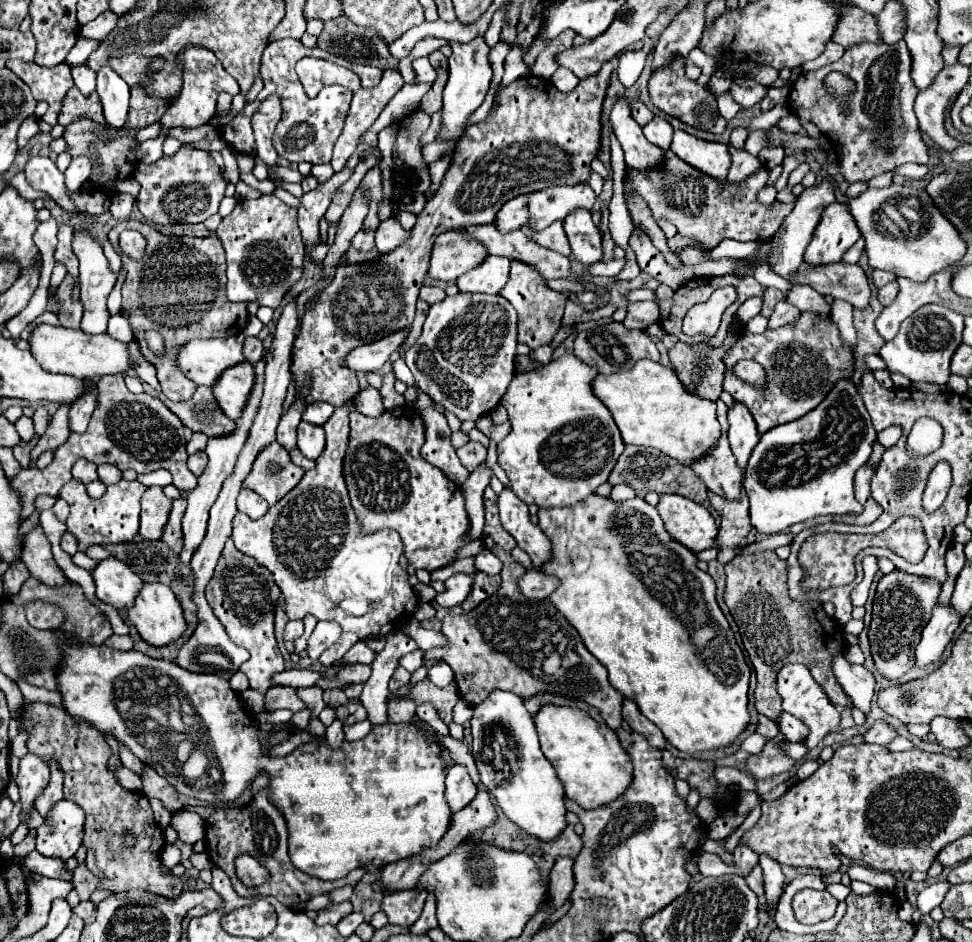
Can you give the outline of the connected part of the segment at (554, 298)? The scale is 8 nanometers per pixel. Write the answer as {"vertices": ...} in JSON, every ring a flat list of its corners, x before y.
{"vertices":[[512,260,510,278,500,294,506,300,510,300,510,304,518,310,518,340,526,342,532,350,542,344,548,344,556,336,556,332,560,330,564,306,570,300,566,294,548,288,546,278,538,270,534,270,530,264,520,260]]}

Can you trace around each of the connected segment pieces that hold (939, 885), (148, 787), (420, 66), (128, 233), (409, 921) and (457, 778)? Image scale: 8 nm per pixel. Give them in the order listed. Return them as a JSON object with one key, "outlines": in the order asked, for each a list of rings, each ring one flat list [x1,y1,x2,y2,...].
{"outlines":[[[944,880,944,882,936,882,936,884,930,884,926,886,920,894,918,894,918,910,926,916,930,914,930,910,938,904,942,904,944,900,944,894,950,890,950,884]],[[144,764,144,770,140,774,140,780,142,780,142,792,148,796,148,798,158,798,164,802,164,806,170,810,170,812,176,812,176,810,182,810,184,804,178,800,178,792,174,786,168,784,166,778,162,778,152,766]],[[426,56,424,58,416,58,412,62,412,68,418,74,418,82,430,82,432,84,436,80,436,70,432,68,432,64,430,64,430,60]],[[124,230,120,234,120,250,130,260,142,260,146,254,146,238,136,230]],[[402,890,402,892,392,892,384,896,382,900,382,910,388,916,390,924,398,926,412,926,422,912,426,900,426,892,422,890]],[[452,766,452,770,446,776,446,800,450,806,450,812,456,814,460,812,464,806,468,806,472,802,472,798,476,796,476,784,470,780,466,768,460,766]]]}

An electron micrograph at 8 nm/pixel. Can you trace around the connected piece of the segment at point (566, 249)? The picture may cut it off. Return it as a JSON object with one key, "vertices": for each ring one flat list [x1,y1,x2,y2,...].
{"vertices":[[557,220,550,224,548,228,538,230,538,232,534,232,534,228,529,226,528,223,522,224,520,230,522,230,528,238,532,238,534,242,538,242,540,246,546,246,546,248,552,248,552,250,564,254,564,256,570,256,570,244,566,232,564,232,562,221]]}

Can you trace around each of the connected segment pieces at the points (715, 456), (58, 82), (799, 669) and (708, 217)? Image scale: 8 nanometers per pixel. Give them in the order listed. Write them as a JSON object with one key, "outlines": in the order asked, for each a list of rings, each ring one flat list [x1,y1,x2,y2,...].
{"outlines":[[[721,399,716,401,716,405,718,420,722,427,720,440,704,456,690,462,690,468,704,480,708,490,712,490,724,498,736,500,740,494,744,474,736,466,736,460,734,460,730,444,728,444,728,407]],[[8,60,6,66,30,86,32,96,36,100,46,100,50,104,42,120,48,122,50,126,56,124,64,92,68,92,68,88,74,86,70,66,62,62,52,68,46,68,46,66,42,68,36,62,22,62,22,60]],[[786,664,778,672,776,686,778,686,778,694,784,700,782,708,788,710,788,714,796,716,800,722,804,722,806,728,810,730,808,738,804,740,804,746,808,750,812,750,814,746,818,746,828,732,832,732,834,728,838,728,838,724,840,724,840,710,830,702,830,698,822,690,822,686,816,684,816,680,812,678,812,674,808,672,808,668,804,664]],[[664,150,664,160,660,168,654,170,636,170,626,166,624,170,624,198,628,200,630,196,640,196,642,200,648,202,648,208,652,212,652,218,658,220,670,220,676,228,678,234,690,240,696,240,696,244,700,244,700,248,710,250,714,246,718,246,724,238,732,238,732,240,740,240,740,242,764,242,766,238,772,236,772,232,776,232,776,228,782,224,784,216,788,216,794,208,794,204,776,204,774,208,758,204,756,200,756,192,766,184,768,176,770,176,770,168,760,168,758,172,750,174,744,182,740,184,732,184,728,180,716,180,704,172,700,172,698,168,692,168,690,164,686,164,684,160,680,160,672,150]]]}

